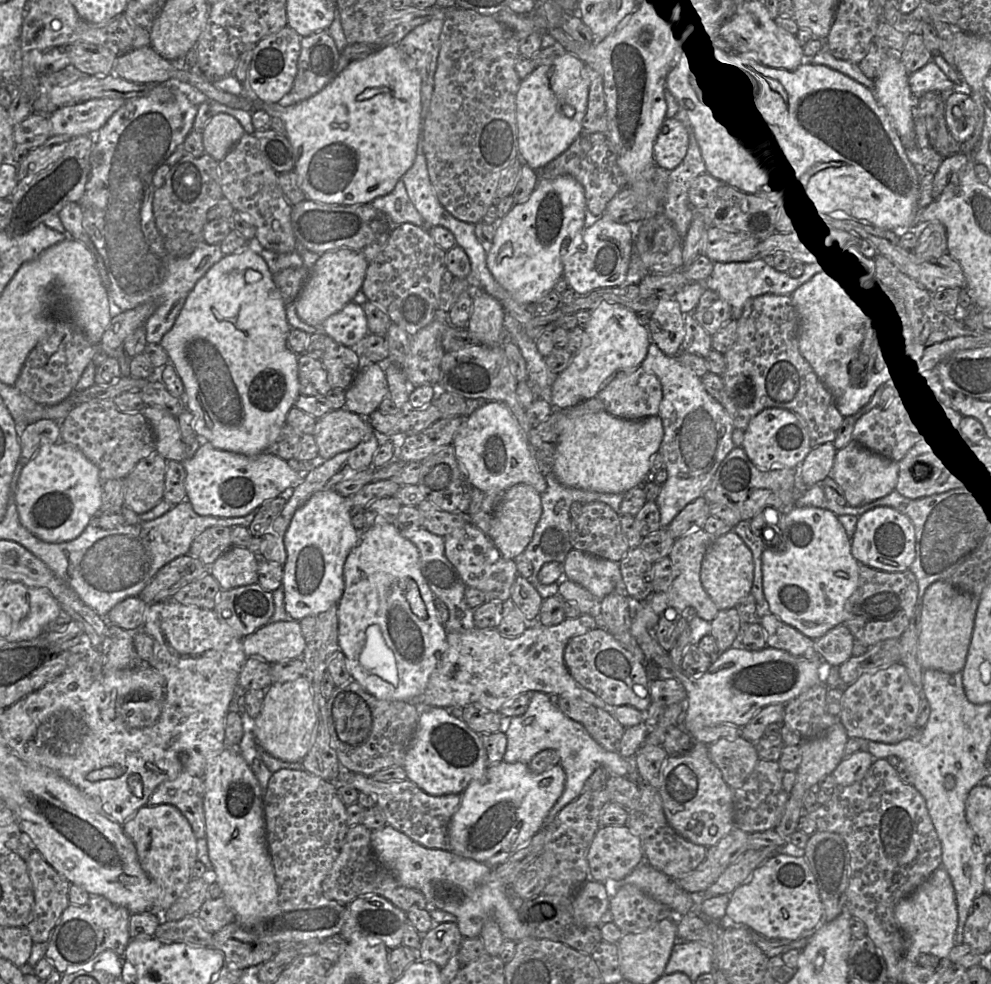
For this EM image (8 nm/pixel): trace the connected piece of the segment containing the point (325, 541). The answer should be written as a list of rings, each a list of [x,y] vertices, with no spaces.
[[[335,489],[314,493],[304,505],[296,510],[284,536],[287,559],[282,586],[285,593],[285,608],[289,616],[297,621],[326,611],[338,604],[344,592],[344,563],[350,551],[359,542],[359,533],[351,521],[350,498],[340,495]]]

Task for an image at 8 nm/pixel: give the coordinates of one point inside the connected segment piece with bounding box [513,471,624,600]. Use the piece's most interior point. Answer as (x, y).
(550, 542)

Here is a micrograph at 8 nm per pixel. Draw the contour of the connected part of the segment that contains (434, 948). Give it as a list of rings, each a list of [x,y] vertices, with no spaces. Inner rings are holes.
[[[440,923],[423,935],[417,958],[423,962],[433,962],[440,968],[459,952],[463,941],[457,923]]]

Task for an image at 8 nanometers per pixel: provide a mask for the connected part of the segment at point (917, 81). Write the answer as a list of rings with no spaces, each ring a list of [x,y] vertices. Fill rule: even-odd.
[[[932,60],[910,74],[908,82],[915,99],[920,99],[927,92],[961,92],[961,87],[953,83]]]

